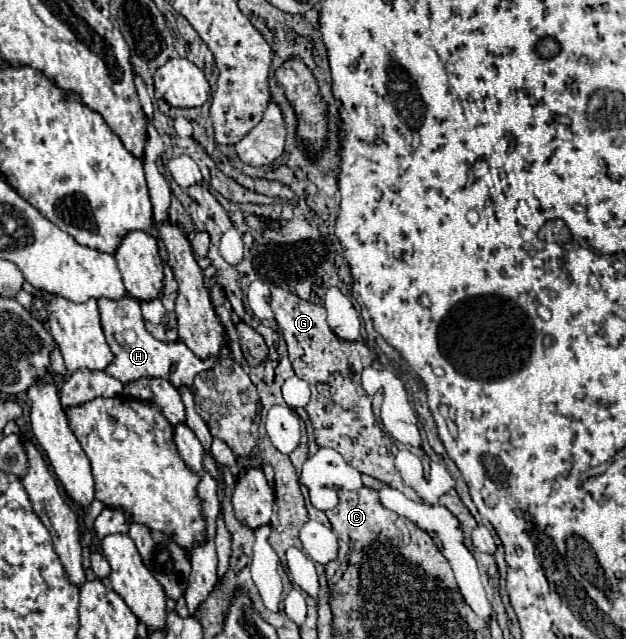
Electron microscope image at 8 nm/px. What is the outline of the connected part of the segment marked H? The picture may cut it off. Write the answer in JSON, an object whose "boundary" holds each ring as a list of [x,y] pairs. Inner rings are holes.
{"boundary":[[[125,295],[123,299],[99,299],[99,313],[101,313],[101,325],[103,325],[107,345],[115,355],[111,367],[105,367],[105,373],[119,379],[121,383],[129,383],[139,377],[163,377],[175,387],[187,385],[193,389],[191,383],[195,375],[203,369],[211,369],[217,363],[217,359],[199,359],[183,341],[177,343],[157,341],[151,333],[147,333],[141,317],[139,301],[131,299],[131,295]],[[171,363],[177,363],[173,375],[169,371]]]}

